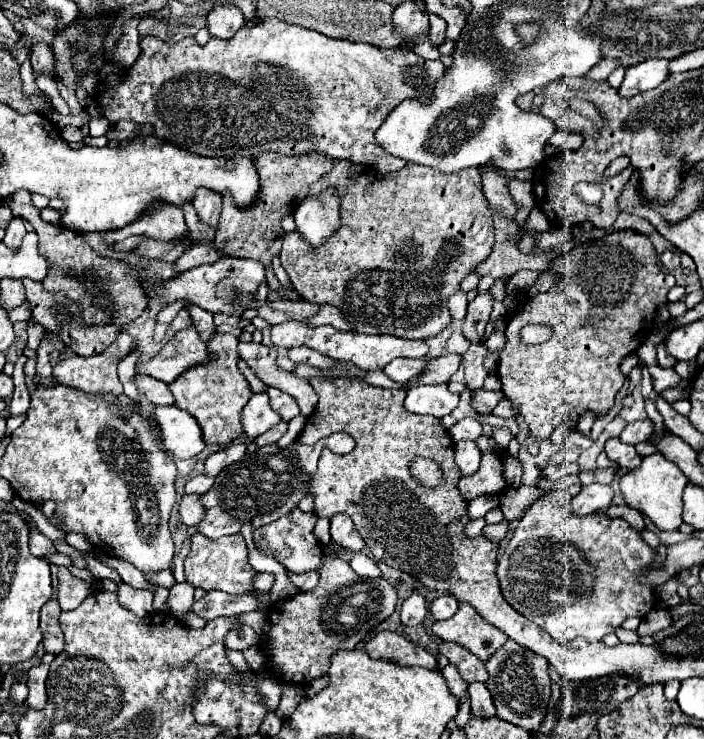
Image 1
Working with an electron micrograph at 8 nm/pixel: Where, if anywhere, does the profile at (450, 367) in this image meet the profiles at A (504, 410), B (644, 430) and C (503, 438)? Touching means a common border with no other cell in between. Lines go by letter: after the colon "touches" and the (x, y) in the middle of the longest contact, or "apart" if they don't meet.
A: apart
B: apart
C: apart

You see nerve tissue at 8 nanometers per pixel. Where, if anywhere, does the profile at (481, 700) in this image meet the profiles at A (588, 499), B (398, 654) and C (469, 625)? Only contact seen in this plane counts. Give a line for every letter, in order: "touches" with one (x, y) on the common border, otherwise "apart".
A: apart
B: apart
C: apart

